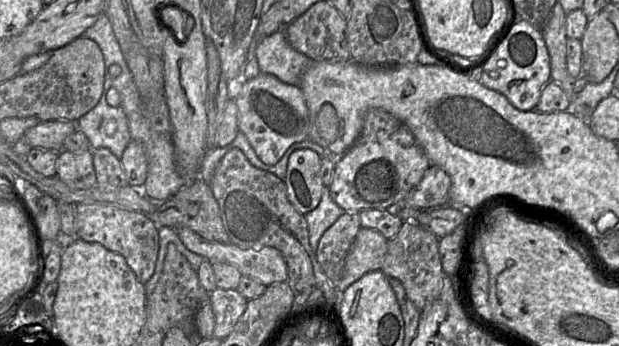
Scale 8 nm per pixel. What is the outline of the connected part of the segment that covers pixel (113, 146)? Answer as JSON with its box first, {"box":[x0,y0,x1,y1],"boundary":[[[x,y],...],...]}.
{"box":[76,90,132,159],"boundary":[[[104,90],[98,104],[76,121],[92,150],[108,148],[119,159],[132,140],[128,120],[121,105],[111,106]]]}

